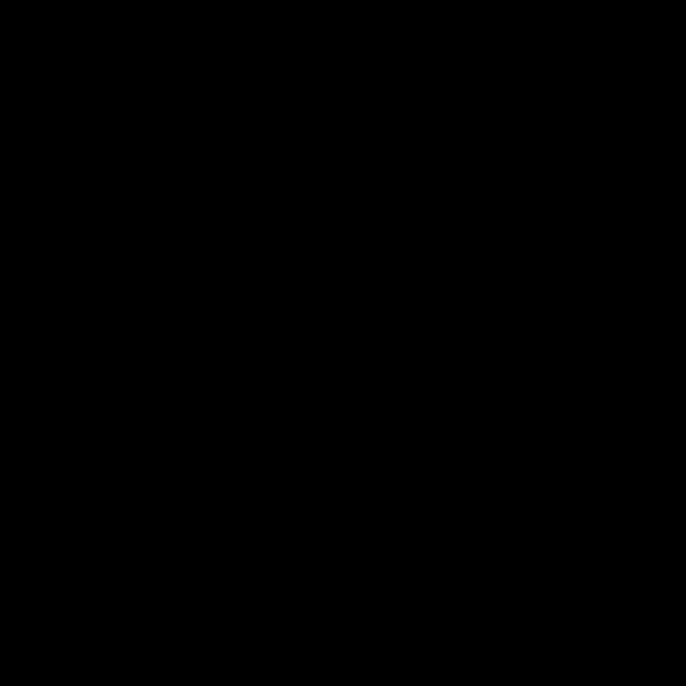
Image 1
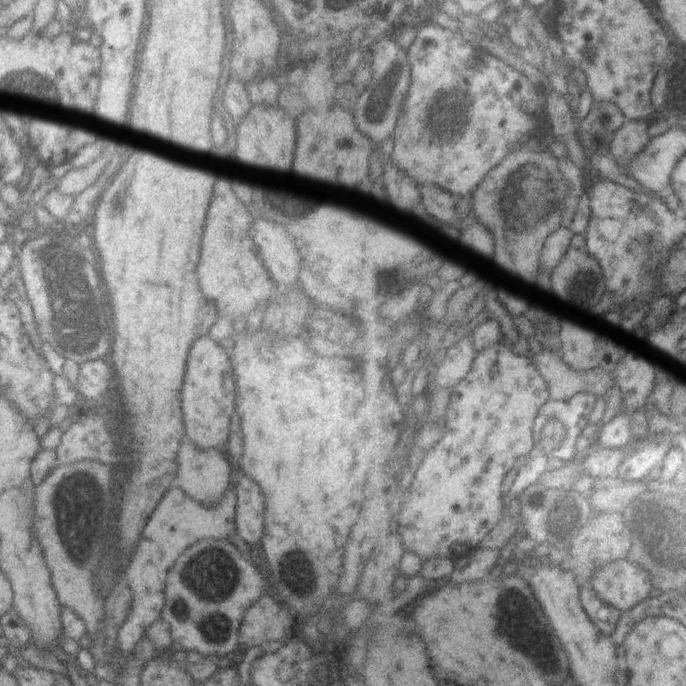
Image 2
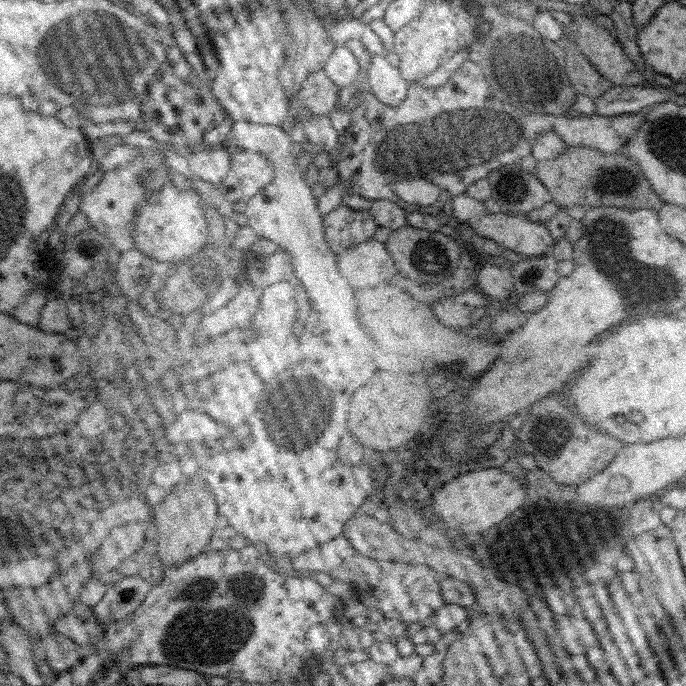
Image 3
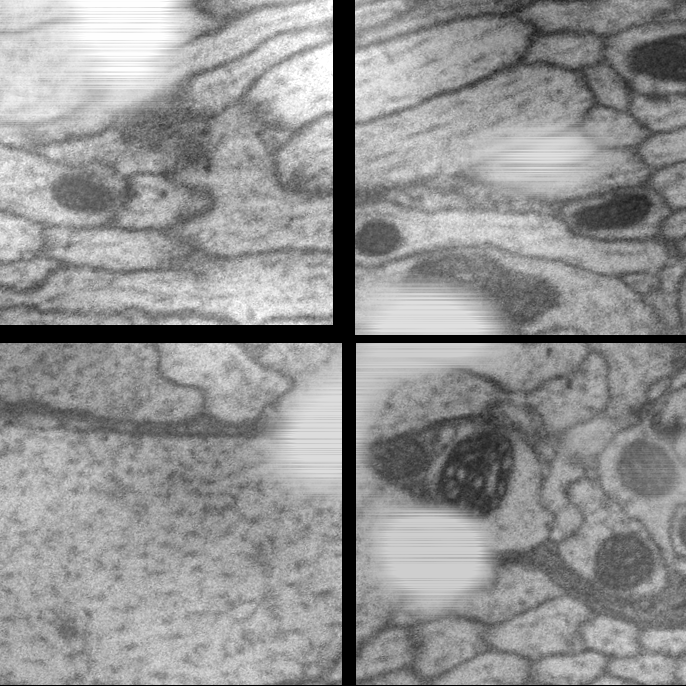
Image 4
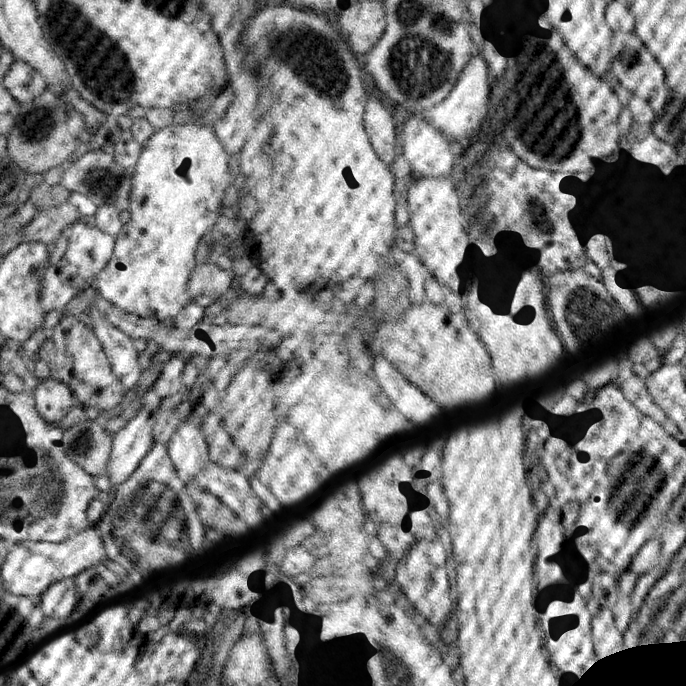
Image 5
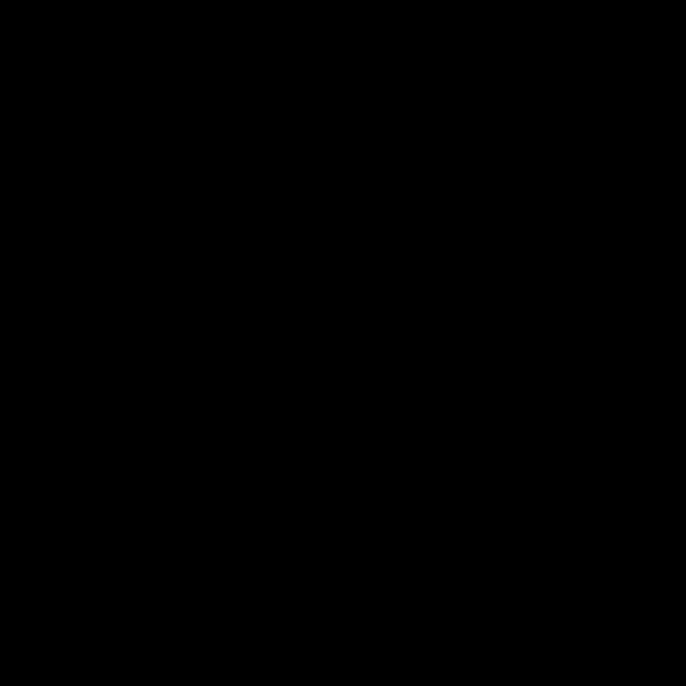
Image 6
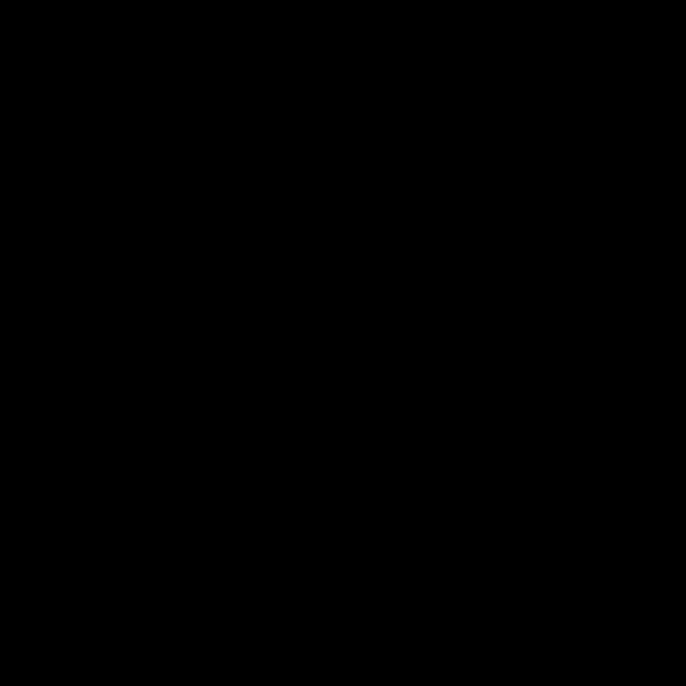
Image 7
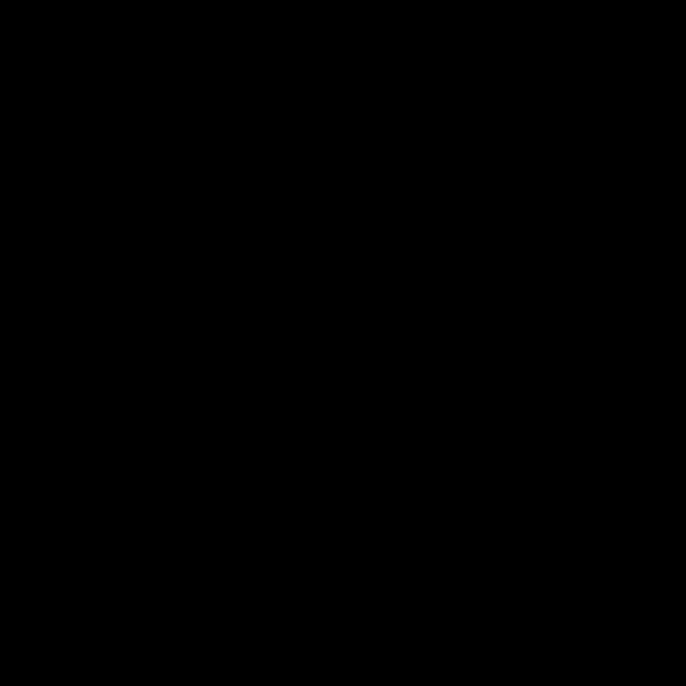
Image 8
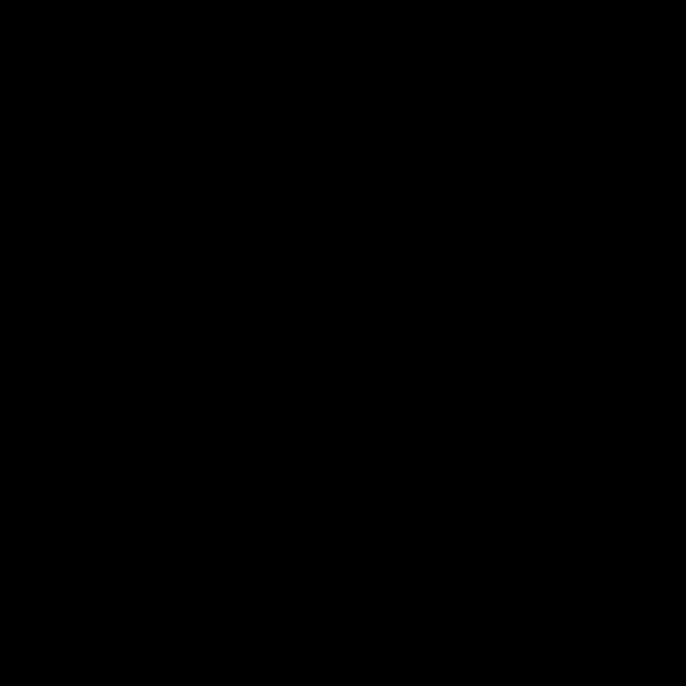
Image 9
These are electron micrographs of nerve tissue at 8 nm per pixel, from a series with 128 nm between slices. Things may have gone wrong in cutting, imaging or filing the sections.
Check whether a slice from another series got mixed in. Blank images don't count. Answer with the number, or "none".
4

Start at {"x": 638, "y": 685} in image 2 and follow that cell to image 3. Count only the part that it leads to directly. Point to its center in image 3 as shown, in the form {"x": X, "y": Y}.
{"x": 676, "y": 41}

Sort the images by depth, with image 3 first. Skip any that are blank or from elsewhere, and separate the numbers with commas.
3, 5, 2

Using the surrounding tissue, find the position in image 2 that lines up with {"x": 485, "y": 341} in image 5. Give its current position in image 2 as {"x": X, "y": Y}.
{"x": 188, "y": 303}

